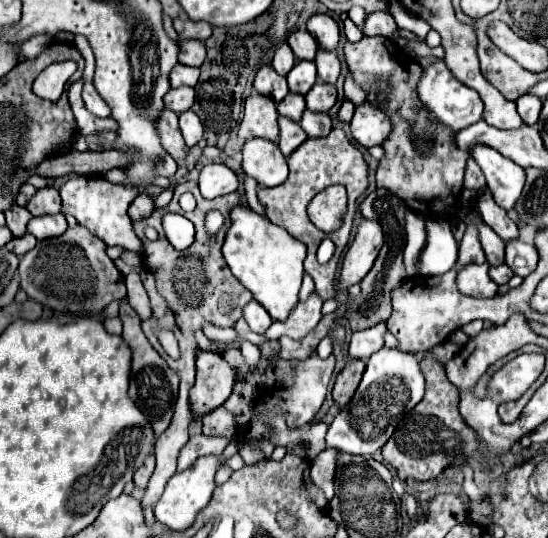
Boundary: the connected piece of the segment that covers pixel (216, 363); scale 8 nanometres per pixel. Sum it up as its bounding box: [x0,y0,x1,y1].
[189,352,235,418]

